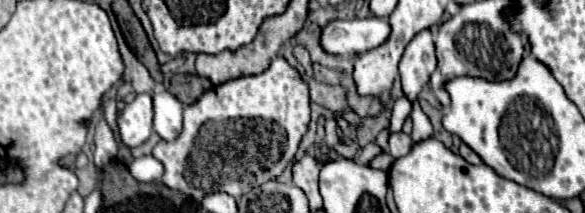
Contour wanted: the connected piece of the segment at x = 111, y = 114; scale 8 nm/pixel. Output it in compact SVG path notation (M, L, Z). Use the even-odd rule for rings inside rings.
M114 99L109 100L104 110L104 118L107 124L112 128L114 136L116 138L116 142L118 142L119 147L122 147L124 146L124 144L122 144L122 141L120 140L120 135L116 124L117 116L116 106L117 106L116 100Z

